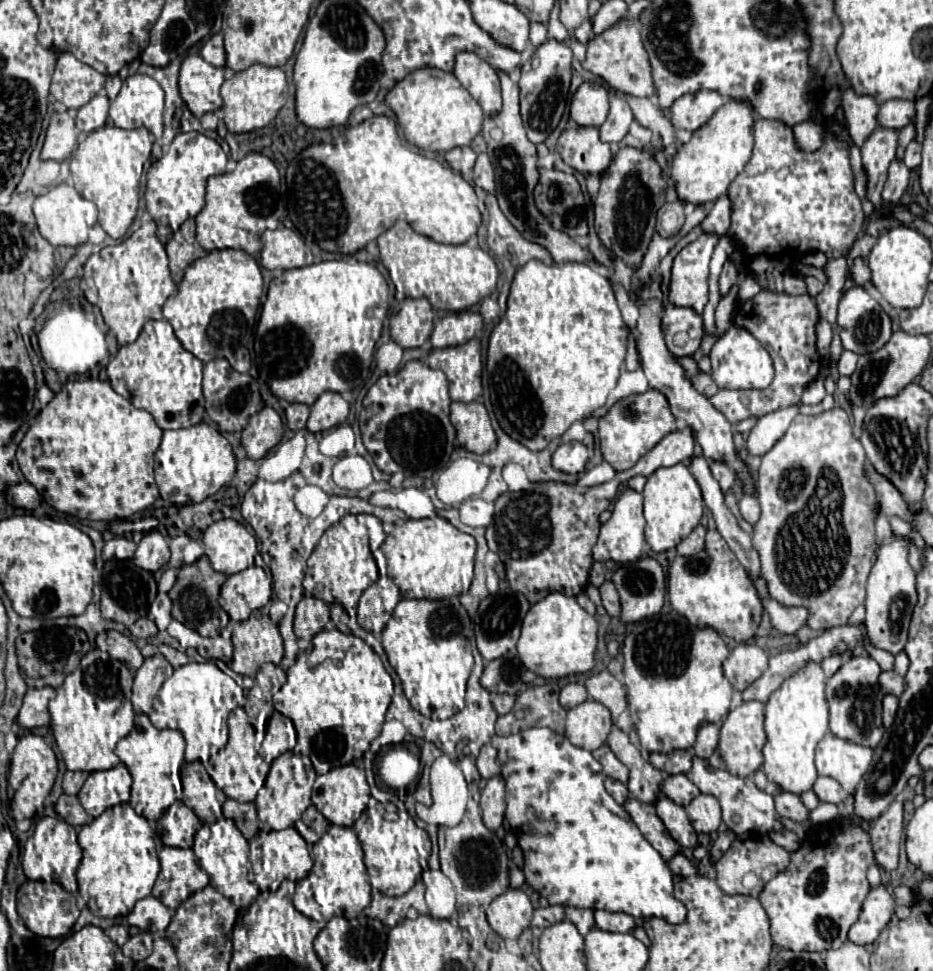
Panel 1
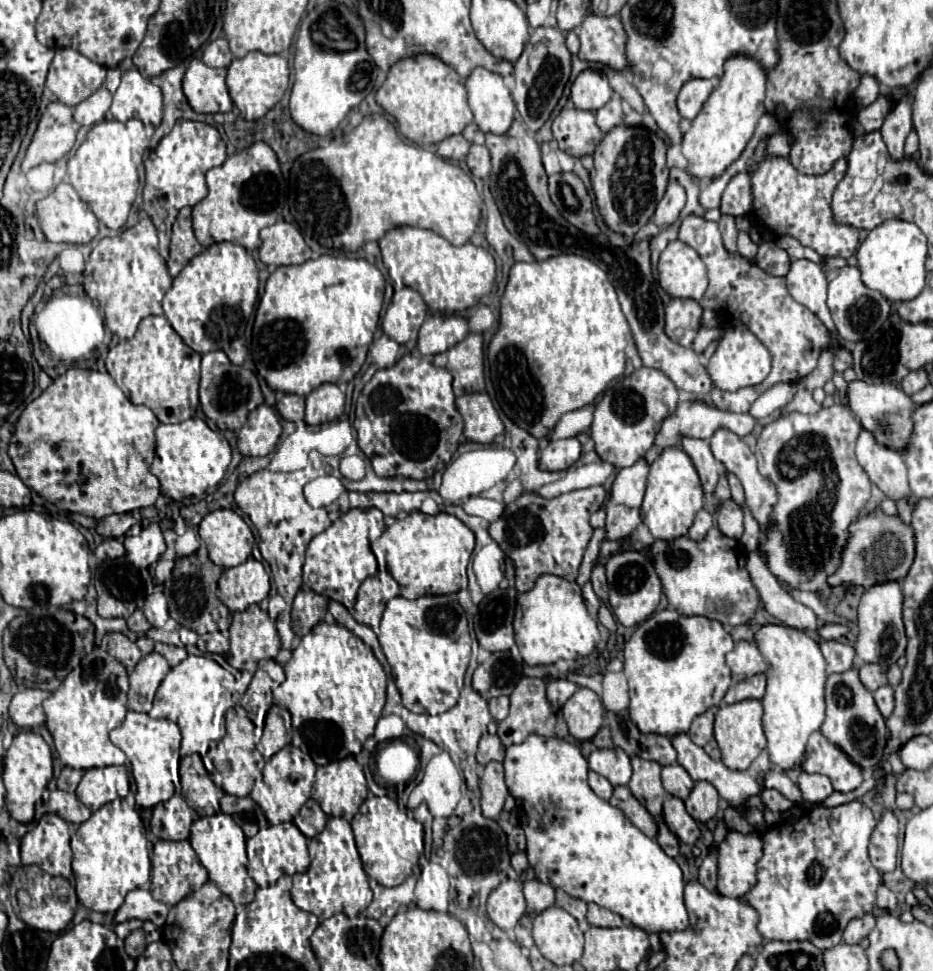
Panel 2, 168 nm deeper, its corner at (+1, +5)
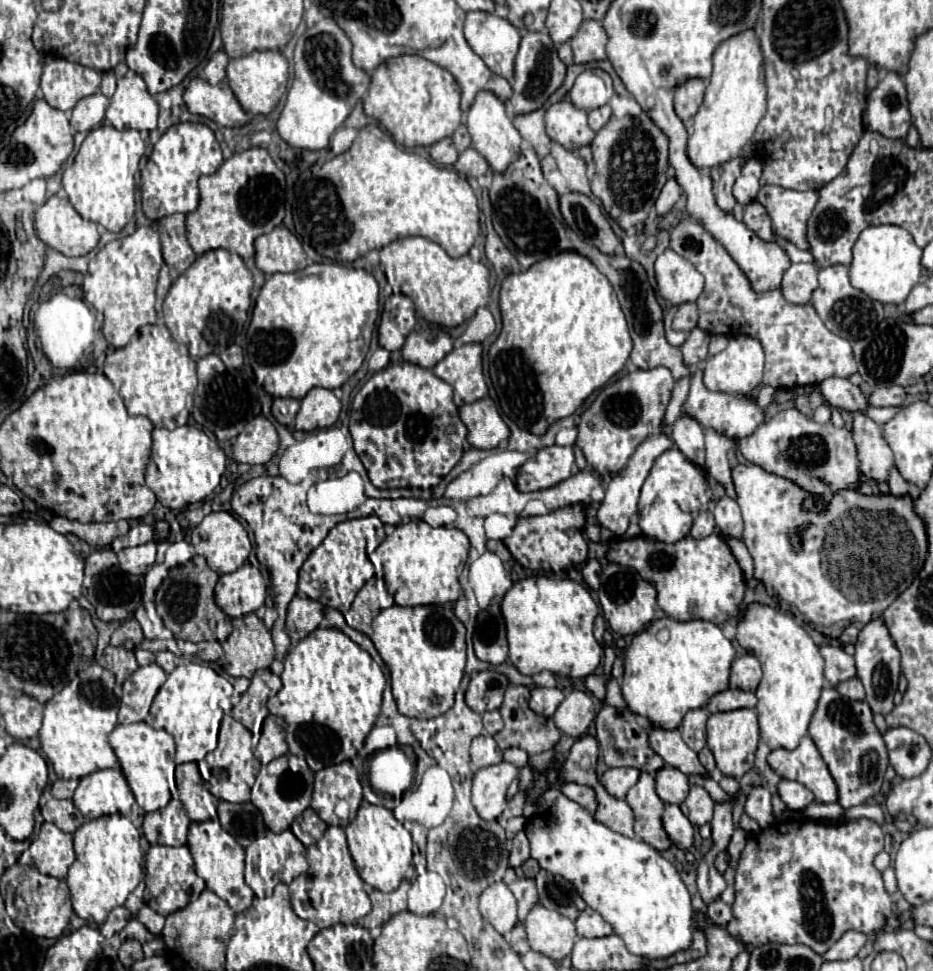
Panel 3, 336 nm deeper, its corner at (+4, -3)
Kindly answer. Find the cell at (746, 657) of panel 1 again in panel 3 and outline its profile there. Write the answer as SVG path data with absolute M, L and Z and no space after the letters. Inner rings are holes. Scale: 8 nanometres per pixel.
M745 653L741 657L737 657L731 663L731 689L745 689L745 691L755 691L759 681L761 681L761 665L759 661Z

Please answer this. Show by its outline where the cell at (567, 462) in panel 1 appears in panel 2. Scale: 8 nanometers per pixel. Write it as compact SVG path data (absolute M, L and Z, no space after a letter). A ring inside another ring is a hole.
M558 439L550 441L546 449L542 449L538 467L544 471L564 471L580 459L580 443L578 439Z

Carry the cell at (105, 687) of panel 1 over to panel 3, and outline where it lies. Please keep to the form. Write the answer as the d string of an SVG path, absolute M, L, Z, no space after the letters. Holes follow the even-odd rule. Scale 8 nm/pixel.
M91 663L79 673L77 681L69 683L45 703L39 741L59 779L81 779L101 769L119 767L119 759L107 739L117 725L117 711L121 705L113 687L115 675L109 669Z

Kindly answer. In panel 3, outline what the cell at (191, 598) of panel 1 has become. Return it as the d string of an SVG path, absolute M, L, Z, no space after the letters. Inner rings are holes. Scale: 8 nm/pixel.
M195 557L185 565L173 567L163 585L157 589L157 599L155 599L157 613L163 619L165 627L169 627L177 639L193 643L213 641L213 639L221 641L231 633L229 617L213 601L213 589L217 579L219 575L207 567L205 559Z

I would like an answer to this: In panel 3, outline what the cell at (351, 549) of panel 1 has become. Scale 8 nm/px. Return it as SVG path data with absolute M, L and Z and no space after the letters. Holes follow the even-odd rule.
M377 517L347 519L343 523L337 523L329 531L325 541L303 563L299 573L299 591L303 591L307 597L319 601L325 607L333 607L341 613L347 613L359 589L365 585L367 579L373 577L373 563L369 561L367 554L375 551L383 539L383 523Z

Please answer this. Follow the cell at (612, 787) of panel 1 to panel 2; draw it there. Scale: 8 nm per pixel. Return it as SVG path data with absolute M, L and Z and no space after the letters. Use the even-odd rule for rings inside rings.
M588 771L588 785L590 785L590 789L598 795L598 797L602 797L602 799L610 799L612 797L612 785L602 777L602 775L598 775L598 773L594 773L594 771Z

